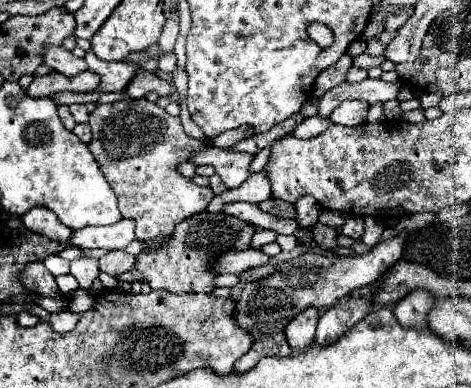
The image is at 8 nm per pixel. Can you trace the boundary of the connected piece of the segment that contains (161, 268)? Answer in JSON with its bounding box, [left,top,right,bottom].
[137,213,255,293]

